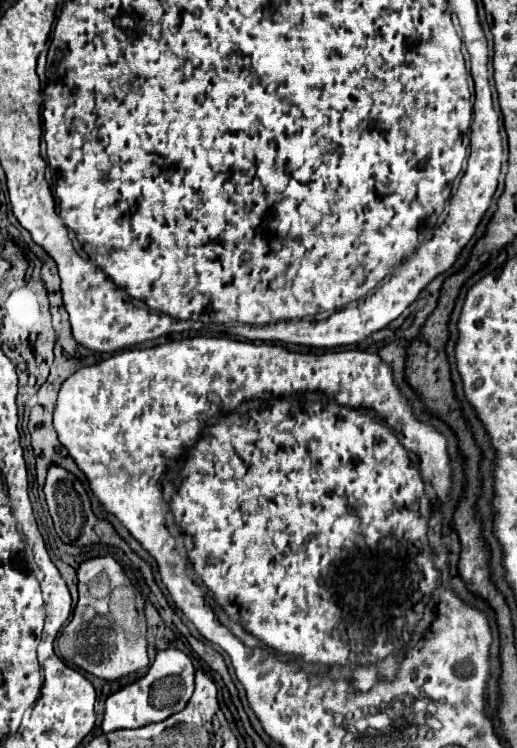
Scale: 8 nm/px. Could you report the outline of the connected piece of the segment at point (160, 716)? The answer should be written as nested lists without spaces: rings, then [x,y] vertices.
[[[176,648],[162,650],[156,654],[154,662],[150,664],[150,668],[144,676],[140,676],[136,682],[122,686],[120,690],[116,690],[114,694],[108,696],[108,700],[104,704],[102,730],[112,732],[112,730],[120,730],[120,728],[140,728],[144,724],[162,722],[168,716],[180,712],[186,706],[192,692],[194,692],[192,660]]]

